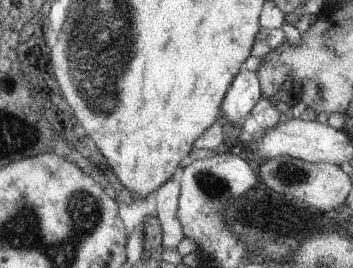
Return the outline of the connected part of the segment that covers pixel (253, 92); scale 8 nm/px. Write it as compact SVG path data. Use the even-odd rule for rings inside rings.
M244 69L231 82L223 99L223 117L235 127L242 125L255 105L262 99L261 80L256 72Z

